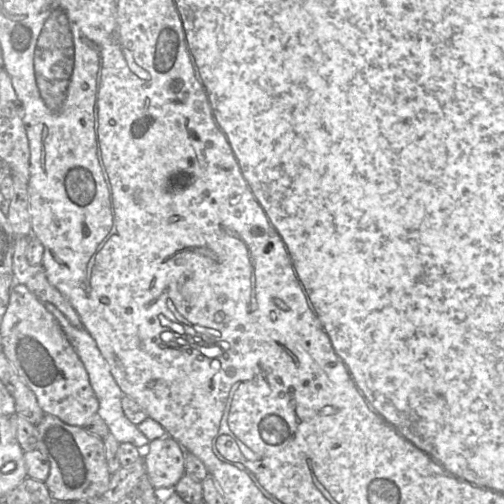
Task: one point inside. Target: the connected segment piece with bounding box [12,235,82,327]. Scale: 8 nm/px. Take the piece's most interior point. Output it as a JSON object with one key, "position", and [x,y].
{"position":[34,277]}

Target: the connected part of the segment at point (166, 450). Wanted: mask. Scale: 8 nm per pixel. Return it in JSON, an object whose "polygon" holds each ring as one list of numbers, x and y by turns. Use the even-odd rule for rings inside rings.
{"polygon":[[169,435,149,442,142,459,146,476,155,490,173,490,185,474,186,451]]}

